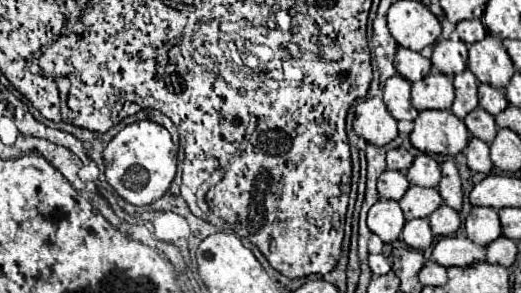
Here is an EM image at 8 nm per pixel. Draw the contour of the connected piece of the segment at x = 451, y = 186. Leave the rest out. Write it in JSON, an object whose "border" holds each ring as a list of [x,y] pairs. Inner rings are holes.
{"border":[[[445,161],[443,163],[443,177],[439,181],[439,193],[443,197],[443,201],[459,211],[461,209],[461,201],[463,201],[463,191],[461,191],[461,179],[459,179],[459,171],[455,167],[453,161]]]}

